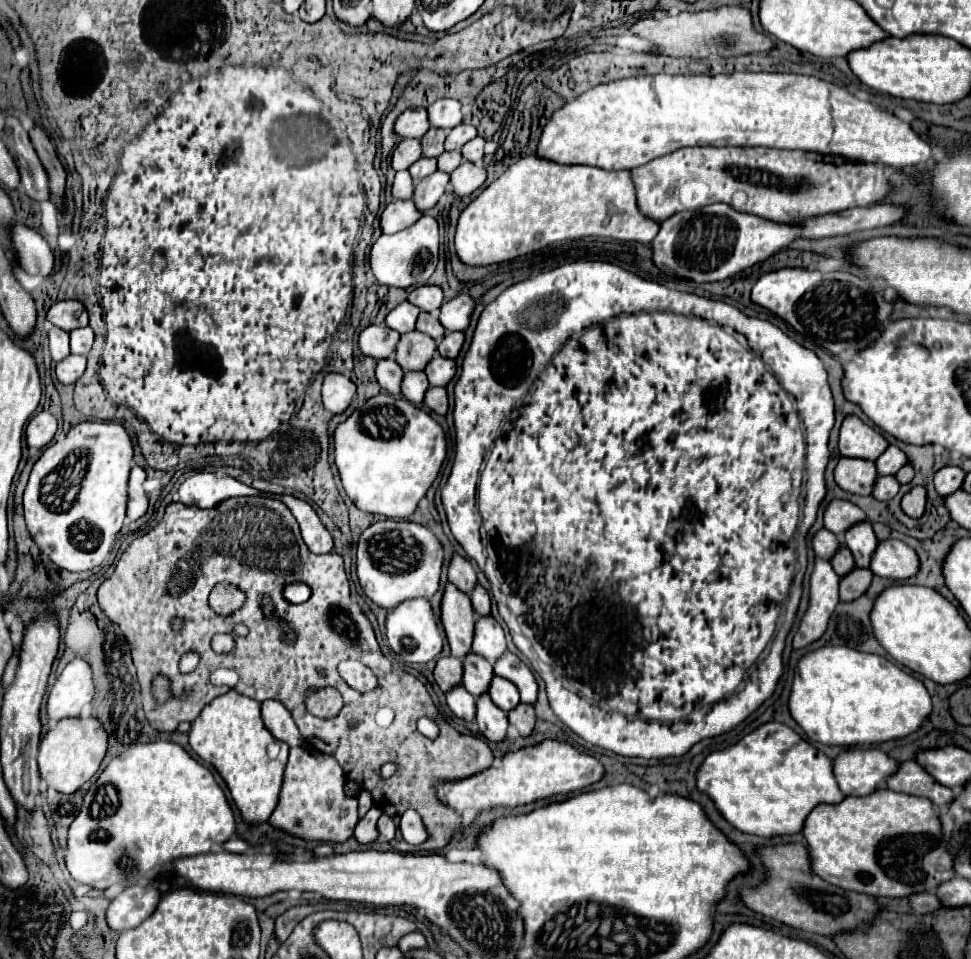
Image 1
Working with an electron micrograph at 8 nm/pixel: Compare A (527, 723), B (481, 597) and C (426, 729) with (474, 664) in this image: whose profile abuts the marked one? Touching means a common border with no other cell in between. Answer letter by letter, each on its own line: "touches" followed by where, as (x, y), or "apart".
A: apart
B: apart
C: apart

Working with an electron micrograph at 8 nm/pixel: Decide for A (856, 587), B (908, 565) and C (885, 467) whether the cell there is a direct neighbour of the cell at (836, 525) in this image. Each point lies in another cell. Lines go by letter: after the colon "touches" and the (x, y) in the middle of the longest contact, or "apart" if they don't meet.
A: apart
B: apart
C: apart

